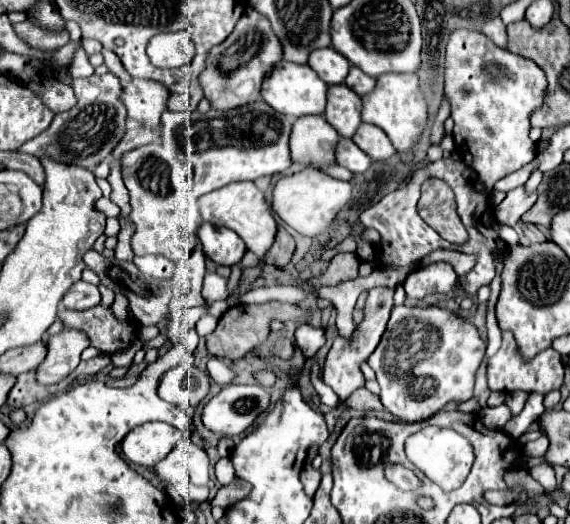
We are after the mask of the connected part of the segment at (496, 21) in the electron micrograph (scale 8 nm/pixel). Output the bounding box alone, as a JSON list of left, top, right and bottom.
[483,18,507,48]

